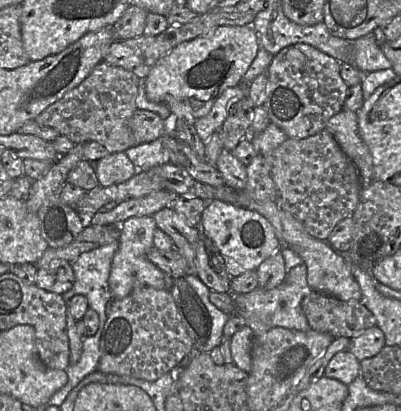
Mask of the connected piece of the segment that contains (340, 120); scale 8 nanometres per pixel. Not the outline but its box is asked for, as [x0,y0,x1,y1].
[324,109,374,188]

